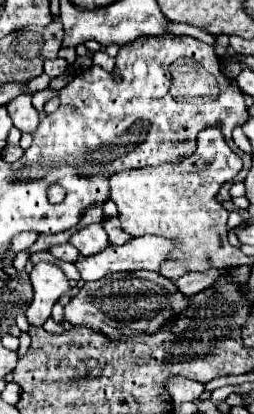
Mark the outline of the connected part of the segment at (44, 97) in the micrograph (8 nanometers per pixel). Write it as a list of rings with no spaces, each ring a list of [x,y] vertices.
[[[46,89],[46,91],[38,91],[34,97],[32,97],[32,105],[38,109],[38,111],[42,111],[44,109],[44,103],[48,101],[48,99],[52,99],[54,95],[58,95],[54,89]]]

